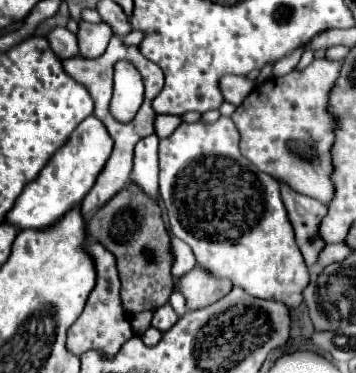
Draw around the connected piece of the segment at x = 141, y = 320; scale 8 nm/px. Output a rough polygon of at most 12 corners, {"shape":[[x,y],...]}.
{"shape":[[153,312],[133,316],[135,332],[145,332]]}

